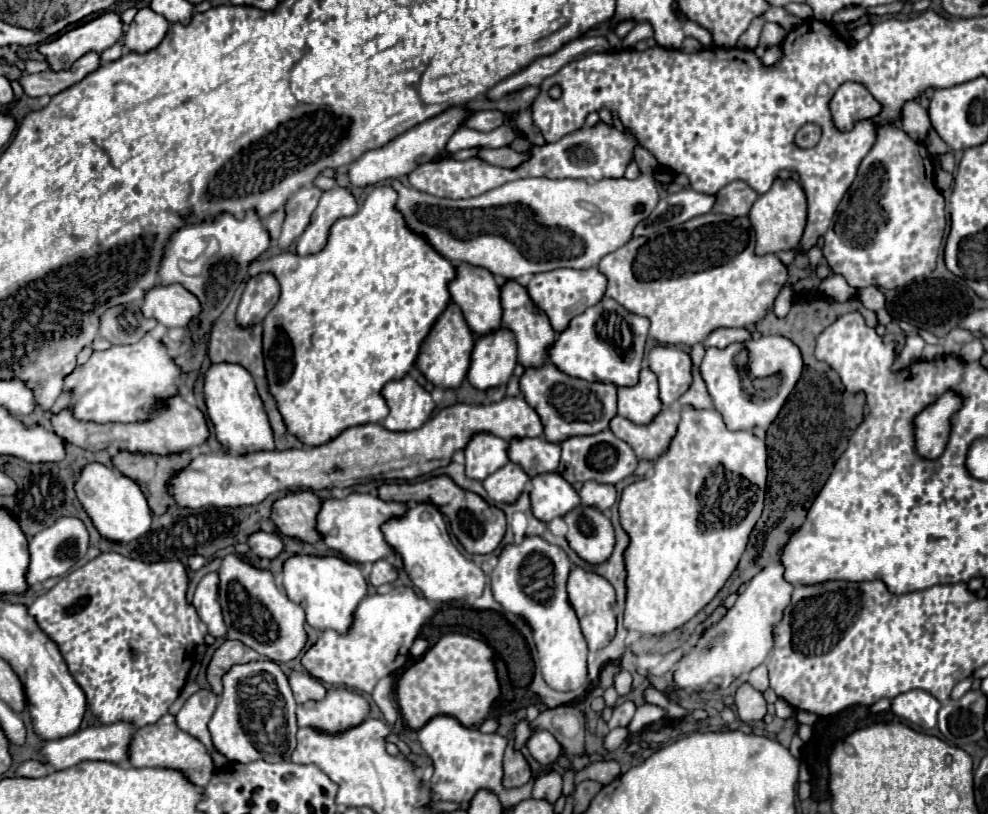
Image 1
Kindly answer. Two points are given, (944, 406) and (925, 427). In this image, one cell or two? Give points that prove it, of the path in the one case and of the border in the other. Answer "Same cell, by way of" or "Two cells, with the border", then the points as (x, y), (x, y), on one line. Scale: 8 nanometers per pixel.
Same cell, by way of (935, 418)

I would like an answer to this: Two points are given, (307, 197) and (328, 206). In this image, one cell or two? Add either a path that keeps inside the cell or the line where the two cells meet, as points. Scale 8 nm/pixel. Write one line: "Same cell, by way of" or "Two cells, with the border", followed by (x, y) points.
Two cells, with the border (296, 242), (308, 227), (323, 191)

